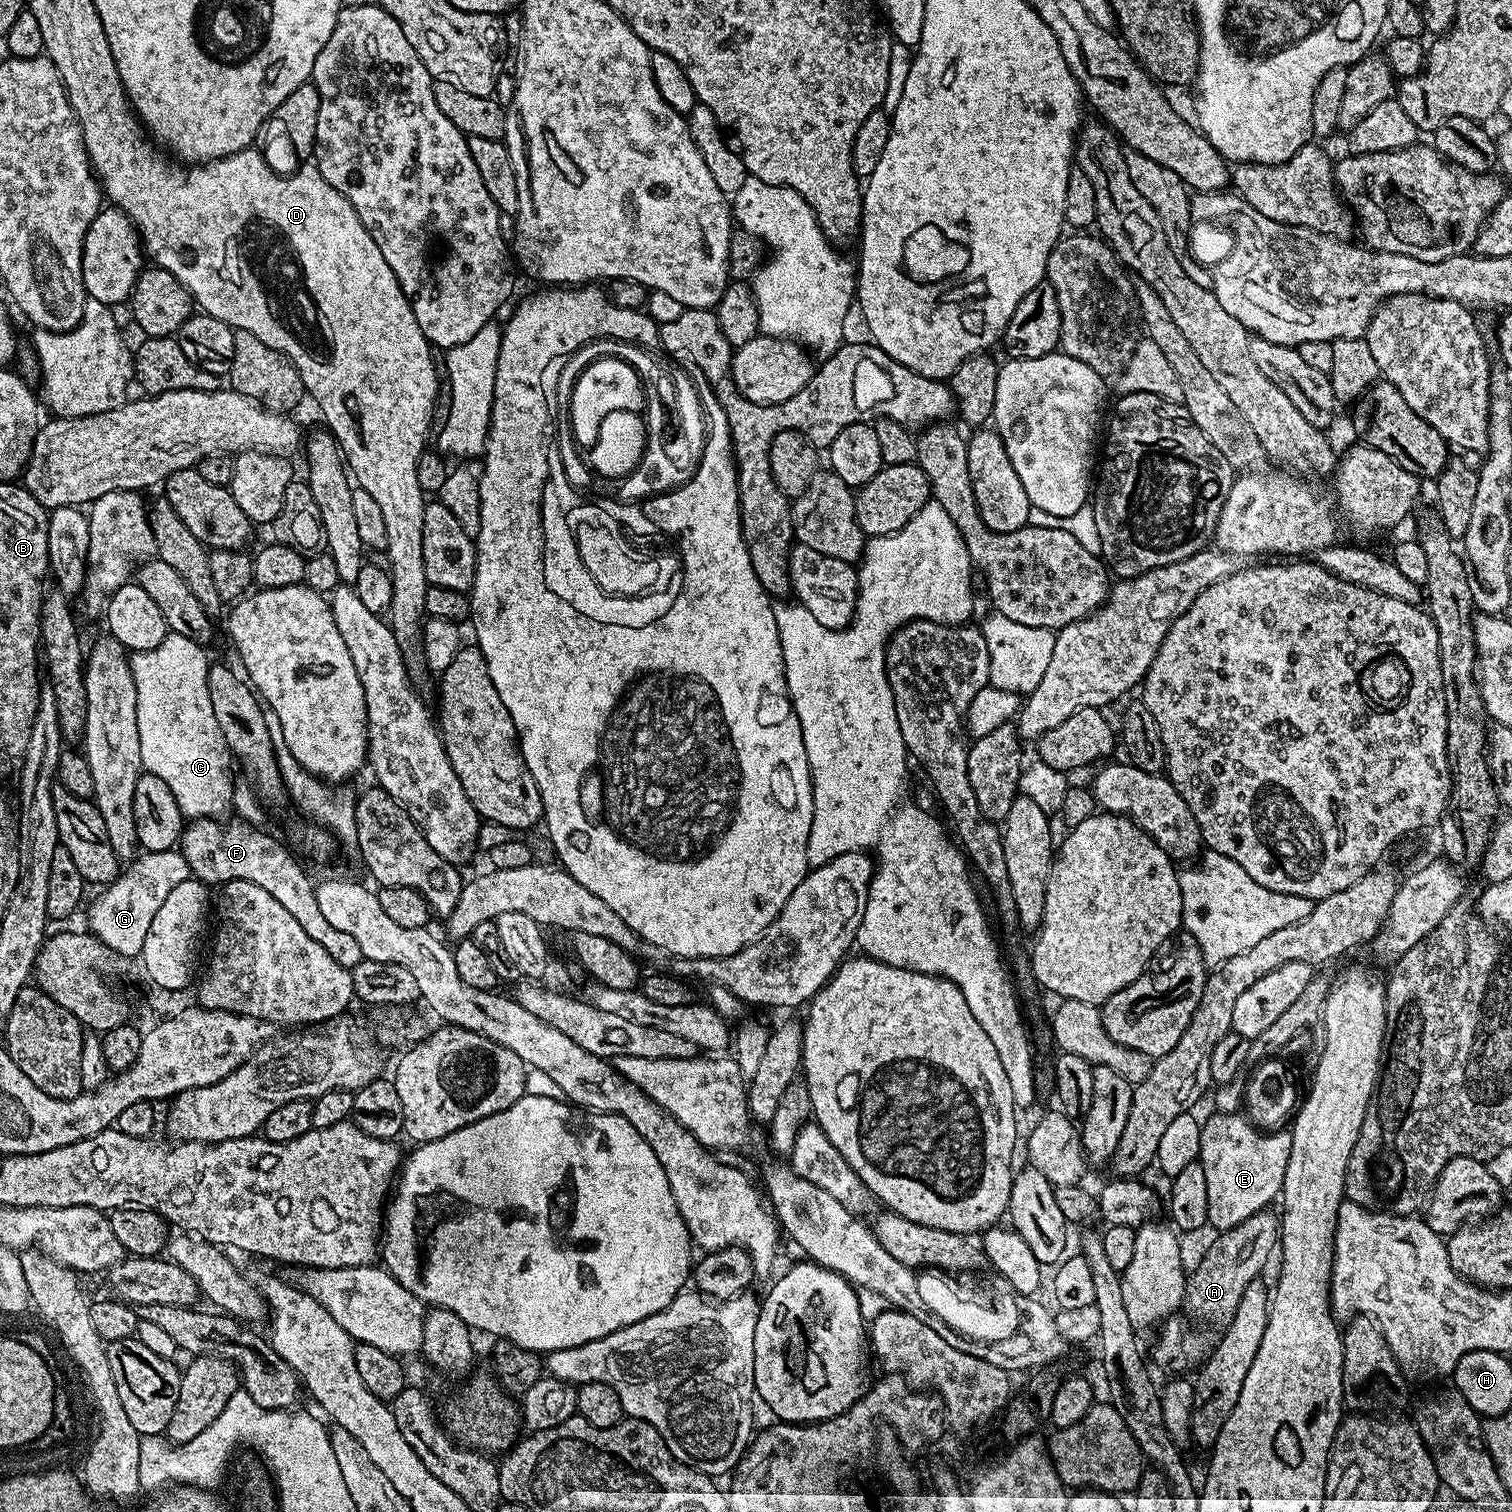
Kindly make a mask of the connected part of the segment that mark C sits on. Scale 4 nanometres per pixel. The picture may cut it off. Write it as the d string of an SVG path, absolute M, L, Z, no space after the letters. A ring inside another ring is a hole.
M168 632L156 649L132 652L129 659L138 694L138 738L142 746L143 771L162 778L162 782L170 786L174 802L178 802L181 814L189 821L224 818L233 807L234 757L226 746L226 738L222 738L222 730L218 730L218 718L214 718L208 689L210 659L204 652L207 652L205 645L190 642L190 638L182 638L177 632Z

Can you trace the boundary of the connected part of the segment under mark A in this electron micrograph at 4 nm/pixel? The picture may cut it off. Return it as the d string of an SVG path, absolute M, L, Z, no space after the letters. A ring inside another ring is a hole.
M1272 1210L1255 1212L1250 1214L1250 1218L1246 1218L1246 1222L1238 1222L1238 1226L1223 1229L1220 1237L1207 1251L1205 1258L1196 1267L1196 1270L1189 1273L1185 1279L1185 1309L1188 1308L1194 1317L1204 1320L1212 1326L1228 1327L1233 1321L1235 1311L1238 1310L1239 1299L1242 1298L1246 1286L1262 1274L1260 1272L1267 1266L1271 1256L1273 1259L1279 1243L1280 1216L1277 1213L1272 1213Z

